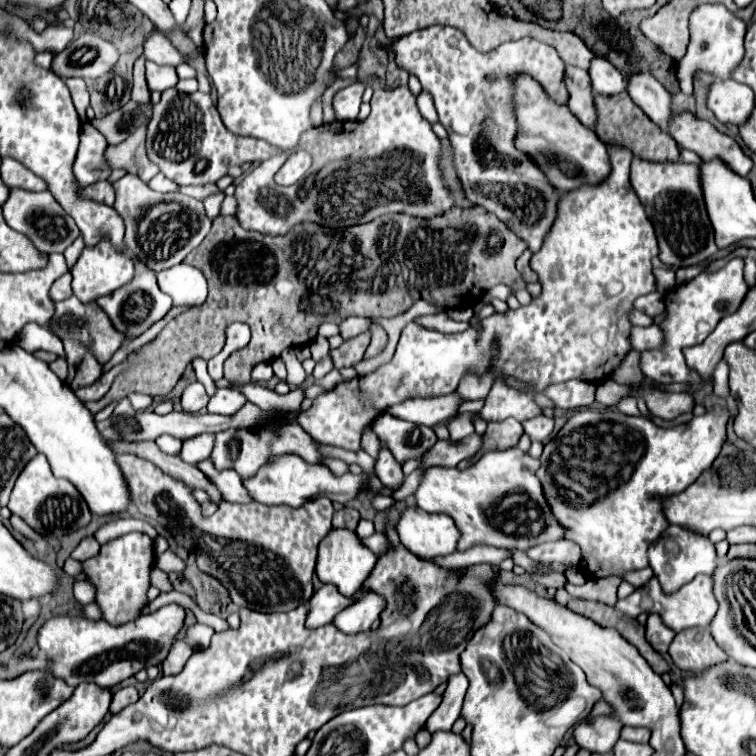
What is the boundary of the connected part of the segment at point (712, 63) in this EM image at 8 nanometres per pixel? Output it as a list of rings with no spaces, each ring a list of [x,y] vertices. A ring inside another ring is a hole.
[[[704,3],[702,7],[696,7],[689,19],[690,41],[688,53],[682,61],[678,61],[676,67],[676,79],[683,93],[693,95],[693,75],[696,69],[709,72],[719,79],[730,79],[732,69],[742,61],[744,57],[744,33],[746,23],[732,15],[724,5],[718,3]]]

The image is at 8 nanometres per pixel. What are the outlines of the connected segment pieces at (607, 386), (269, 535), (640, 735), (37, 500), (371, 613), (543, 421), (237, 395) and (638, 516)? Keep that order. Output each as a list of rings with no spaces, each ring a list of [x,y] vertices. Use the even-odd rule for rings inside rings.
[[[608,379],[602,385],[598,385],[598,389],[596,389],[596,403],[604,405],[604,407],[612,407],[614,403],[620,401],[622,395],[630,395],[630,389],[626,385],[618,385],[616,381]]]
[[[118,455],[116,463],[120,465],[120,471],[128,483],[132,505],[144,517],[150,517],[158,521],[160,525],[164,525],[186,551],[196,553],[198,567],[204,573],[216,577],[230,591],[230,597],[238,607],[246,607],[246,609],[254,609],[262,613],[278,613],[278,611],[290,611],[298,605],[308,603],[314,591],[312,575],[314,575],[314,565],[316,565],[316,555],[318,555],[318,543],[332,529],[334,507],[330,499],[326,497],[310,499],[298,509],[288,507],[288,505],[264,507],[262,503],[248,503],[248,505],[220,503],[216,515],[202,517],[200,505],[192,497],[192,489],[164,475],[156,465],[136,455]]]
[[[622,727],[620,737],[626,741],[636,741],[636,743],[646,743],[650,739],[650,731],[646,727]]]
[[[36,455],[24,467],[24,471],[20,473],[20,477],[16,479],[16,485],[12,489],[8,509],[12,511],[12,515],[22,517],[36,533],[50,535],[56,539],[62,539],[64,535],[78,531],[90,523],[90,509],[88,509],[86,501],[82,499],[82,495],[78,493],[78,489],[70,481],[56,479],[52,475],[50,465],[44,459],[44,455]],[[52,495],[58,495],[58,497],[52,497]]]
[[[370,593],[364,599],[360,599],[354,605],[350,605],[348,609],[344,609],[334,619],[334,625],[340,627],[340,631],[350,633],[350,635],[360,633],[360,631],[368,631],[370,625],[380,617],[382,611],[384,611],[382,595]]]
[[[536,415],[534,419],[528,419],[522,425],[524,425],[524,431],[530,435],[532,441],[546,441],[552,435],[554,419],[546,417],[546,415]]]
[[[218,389],[216,395],[210,399],[208,403],[208,411],[210,413],[218,413],[218,415],[232,415],[236,413],[248,399],[238,391],[238,389]]]
[[[721,359],[713,373],[713,393],[722,400],[721,405],[724,407],[712,405],[704,415],[692,417],[688,423],[664,429],[646,417],[630,417],[614,409],[580,409],[568,417],[556,437],[546,443],[540,457],[542,465],[538,469],[538,477],[554,517],[568,529],[566,539],[572,539],[582,547],[580,565],[588,577],[622,577],[626,571],[644,569],[648,565],[648,545],[656,541],[670,525],[662,513],[660,497],[684,491],[700,477],[704,469],[712,465],[726,441],[726,425],[728,439],[739,439],[733,430],[736,403],[728,403],[733,398],[729,391],[728,377],[729,367]]]

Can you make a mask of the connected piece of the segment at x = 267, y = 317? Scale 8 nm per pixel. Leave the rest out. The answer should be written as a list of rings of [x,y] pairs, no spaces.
[[[454,207],[430,219],[384,215],[366,225],[354,225],[348,229],[326,229],[318,223],[300,223],[292,227],[286,237],[266,237],[256,231],[242,229],[236,217],[216,217],[208,239],[204,239],[204,243],[200,243],[200,247],[184,259],[184,263],[200,269],[208,279],[206,303],[170,319],[170,323],[150,343],[130,351],[126,357],[130,367],[124,369],[122,375],[116,375],[110,391],[100,401],[86,403],[86,407],[92,413],[98,413],[106,405],[120,401],[134,391],[152,397],[166,397],[182,377],[188,363],[198,357],[208,361],[224,347],[224,327],[234,321],[242,321],[252,329],[252,341],[226,359],[224,379],[242,385],[250,381],[250,371],[254,365],[280,357],[280,353],[288,347],[310,345],[316,339],[318,327],[326,321],[338,325],[350,315],[372,319],[396,317],[420,299],[442,309],[474,307],[482,293],[498,283],[509,283],[511,294],[515,295],[526,287],[516,271],[516,259],[524,253],[524,249],[524,241],[516,239],[516,235],[500,219],[488,215],[482,207]]]

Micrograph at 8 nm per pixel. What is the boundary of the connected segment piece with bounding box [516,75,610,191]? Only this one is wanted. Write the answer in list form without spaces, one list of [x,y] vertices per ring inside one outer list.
[[[516,75],[516,123],[520,123],[520,135],[516,145],[524,155],[532,155],[536,165],[548,175],[548,181],[558,191],[572,191],[580,185],[596,185],[610,173],[610,161],[606,145],[594,135],[592,129],[584,127],[566,105],[552,103],[540,83],[530,75]]]

